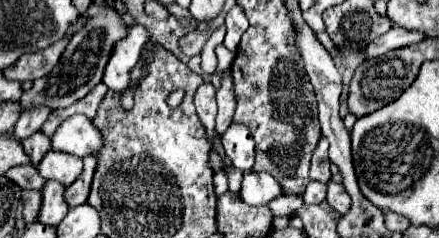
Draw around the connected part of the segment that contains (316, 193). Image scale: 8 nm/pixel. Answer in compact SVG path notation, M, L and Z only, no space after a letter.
M310 181L306 191L304 191L304 203L320 203L322 199L326 199L324 191L326 191L326 183Z

